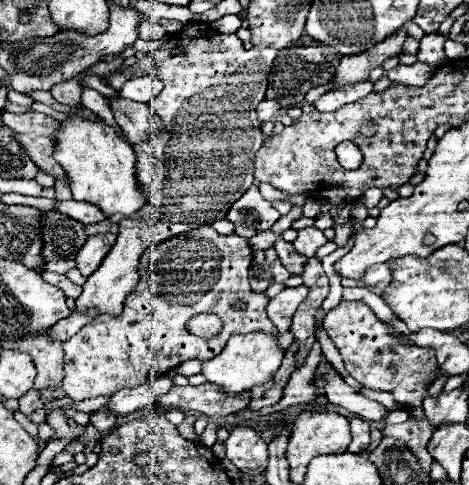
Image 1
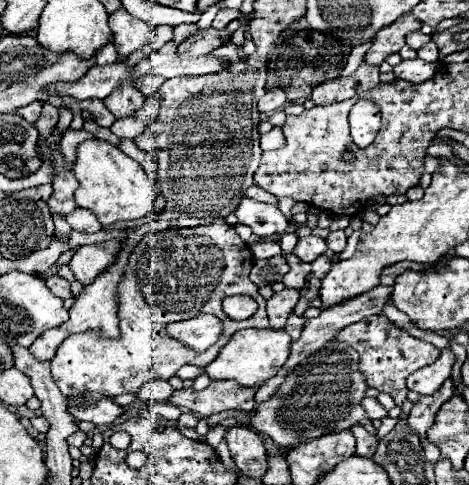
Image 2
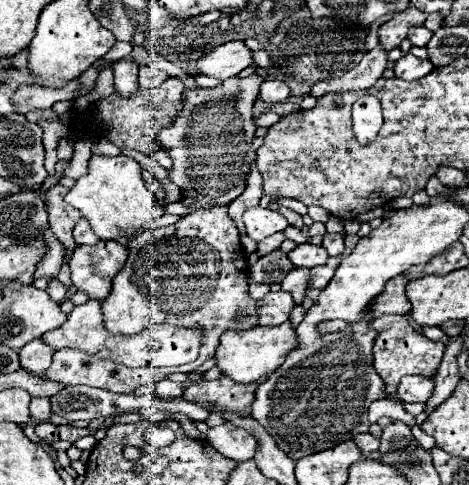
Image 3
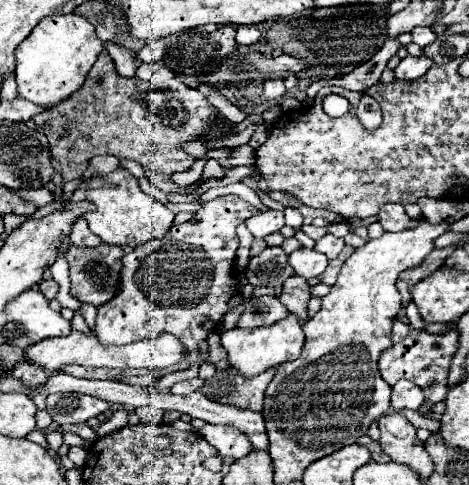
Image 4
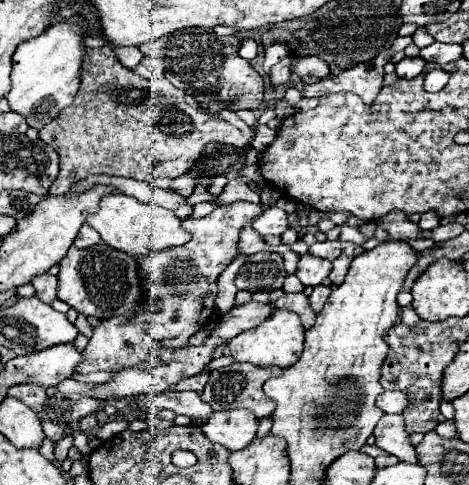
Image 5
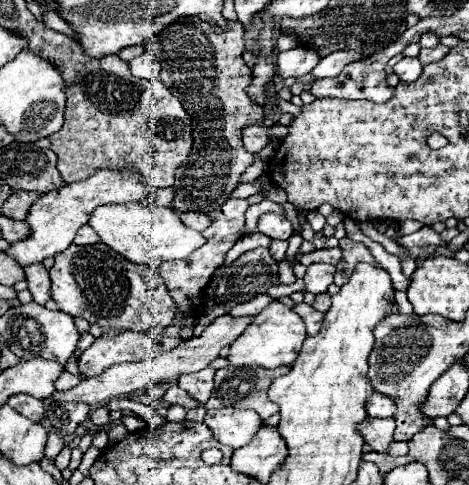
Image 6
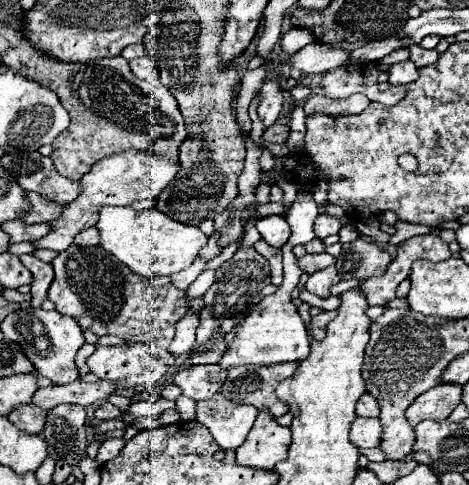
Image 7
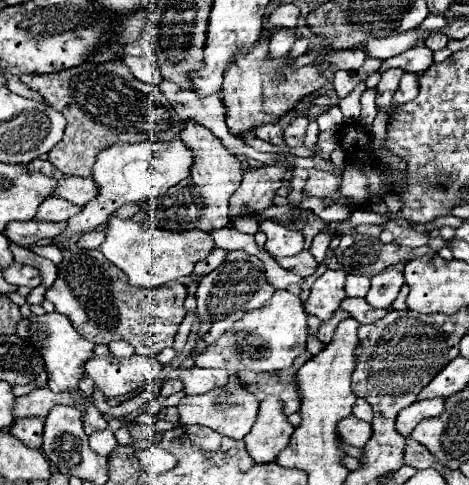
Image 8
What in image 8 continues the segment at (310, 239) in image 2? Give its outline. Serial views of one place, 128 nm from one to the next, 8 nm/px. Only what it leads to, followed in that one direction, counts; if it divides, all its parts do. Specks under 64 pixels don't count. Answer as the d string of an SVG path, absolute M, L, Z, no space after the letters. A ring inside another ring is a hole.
M326 270L320 278L316 278L304 308L308 314L318 316L320 320L328 320L340 306L344 294L344 270Z

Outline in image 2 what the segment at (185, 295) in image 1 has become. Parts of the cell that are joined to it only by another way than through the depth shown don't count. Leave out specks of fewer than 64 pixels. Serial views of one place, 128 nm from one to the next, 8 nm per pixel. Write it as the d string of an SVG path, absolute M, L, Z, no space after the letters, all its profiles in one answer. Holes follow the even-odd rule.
M224 220L146 236L130 254L130 264L118 286L120 336L106 338L102 332L68 336L52 360L52 376L58 382L58 388L64 396L70 396L72 390L92 390L104 396L138 392L140 386L150 380L174 376L184 364L208 366L238 330L268 328L266 300L248 278L252 264L254 256L250 248ZM136 276L140 276L140 280L136 280ZM234 294L248 294L258 302L256 314L246 318L246 322L232 320L222 310L222 300ZM200 312L214 314L224 322L220 340L208 352L196 352L166 334L166 324L192 318Z

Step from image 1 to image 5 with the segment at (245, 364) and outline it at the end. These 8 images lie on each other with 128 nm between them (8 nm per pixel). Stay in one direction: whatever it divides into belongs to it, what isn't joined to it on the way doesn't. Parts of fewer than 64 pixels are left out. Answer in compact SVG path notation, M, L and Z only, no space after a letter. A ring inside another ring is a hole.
M274 310L274 314L264 320L264 324L250 328L248 332L242 332L234 336L228 346L232 350L232 358L236 362L250 362L254 366L278 366L278 368L288 368L296 364L300 358L304 344L304 328L300 324L300 318L294 312L288 310Z

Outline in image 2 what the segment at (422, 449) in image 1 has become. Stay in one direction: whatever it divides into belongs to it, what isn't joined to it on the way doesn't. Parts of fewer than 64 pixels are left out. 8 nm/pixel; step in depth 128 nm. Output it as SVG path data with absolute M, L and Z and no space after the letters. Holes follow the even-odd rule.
M448 378L432 396L422 396L420 402L414 404L412 412L408 414L408 420L406 420L406 426L420 438L424 440L426 438L426 432L428 428L434 424L434 416L436 412L440 410L440 406L452 398L452 380Z

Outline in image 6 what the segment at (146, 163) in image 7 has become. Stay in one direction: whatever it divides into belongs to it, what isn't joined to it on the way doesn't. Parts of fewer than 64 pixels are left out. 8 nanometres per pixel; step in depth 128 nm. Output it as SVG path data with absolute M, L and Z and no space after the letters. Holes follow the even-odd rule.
M98 170L94 176L90 176L88 180L80 180L80 182L72 182L66 184L64 188L52 190L48 194L42 194L36 204L30 208L26 224L30 226L30 236L24 240L18 240L16 244L10 244L10 248L4 252L8 256L12 256L22 268L36 264L36 262L44 262L44 258L52 258L60 252L64 252L80 226L84 226L90 218L90 214L94 212L96 206L100 204L122 204L122 202L140 202L144 200L148 194L152 192L150 186L142 184L140 176L136 176L134 172L128 170Z

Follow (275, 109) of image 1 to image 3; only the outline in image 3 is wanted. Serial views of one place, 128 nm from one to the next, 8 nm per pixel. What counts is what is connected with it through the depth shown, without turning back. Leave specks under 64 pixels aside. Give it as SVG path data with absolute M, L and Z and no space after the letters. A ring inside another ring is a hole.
M264 80L264 84L260 86L260 100L264 104L280 104L290 96L290 88L288 84L280 82L280 80Z

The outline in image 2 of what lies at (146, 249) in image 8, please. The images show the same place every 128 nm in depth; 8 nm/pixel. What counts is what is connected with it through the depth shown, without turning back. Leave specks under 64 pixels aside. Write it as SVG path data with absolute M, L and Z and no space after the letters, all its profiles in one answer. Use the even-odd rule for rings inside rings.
M90 138L78 144L72 170L80 182L78 190L74 192L76 204L92 210L102 226L114 224L118 220L144 218L152 210L158 196L156 184L146 176L146 172L136 160L126 156L118 146L98 138Z

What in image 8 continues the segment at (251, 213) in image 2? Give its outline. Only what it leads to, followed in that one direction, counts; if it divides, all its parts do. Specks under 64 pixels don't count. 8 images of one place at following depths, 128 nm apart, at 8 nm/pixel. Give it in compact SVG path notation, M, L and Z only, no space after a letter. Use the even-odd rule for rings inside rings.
M276 220L260 222L260 230L268 236L264 248L274 256L294 256L304 248L304 236L298 230L292 230Z

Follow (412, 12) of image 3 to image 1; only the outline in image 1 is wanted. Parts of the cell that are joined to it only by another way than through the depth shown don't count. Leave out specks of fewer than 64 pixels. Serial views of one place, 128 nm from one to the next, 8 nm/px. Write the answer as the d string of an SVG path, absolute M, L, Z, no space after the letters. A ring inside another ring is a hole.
M404 28L396 32L396 36L388 36L384 44L376 44L376 48L370 48L368 52L362 52L358 56L344 56L340 60L340 66L334 72L334 78L330 80L332 88L344 88L348 84L364 82L368 74L382 66L388 58L396 58L402 52L402 42L406 40Z

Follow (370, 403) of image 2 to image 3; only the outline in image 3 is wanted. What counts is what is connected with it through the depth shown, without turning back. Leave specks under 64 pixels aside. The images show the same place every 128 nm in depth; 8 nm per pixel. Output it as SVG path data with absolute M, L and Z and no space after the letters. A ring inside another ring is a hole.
M376 400L372 402L372 416L370 416L370 422L374 424L378 418L382 416L390 416L390 418L396 418L396 420L402 420L404 424L408 426L414 426L414 416L408 414L404 410L404 406L396 400Z

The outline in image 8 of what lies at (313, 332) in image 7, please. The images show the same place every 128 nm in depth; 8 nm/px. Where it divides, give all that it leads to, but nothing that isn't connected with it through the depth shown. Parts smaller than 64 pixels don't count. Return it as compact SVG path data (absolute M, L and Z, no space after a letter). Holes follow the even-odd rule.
M338 310L338 312L334 312L334 316L330 318L330 320L326 320L326 322L322 322L320 324L320 328L318 328L318 340L322 342L322 344L328 344L328 340L332 340L332 334L334 334L334 328L336 328L336 324L340 322L340 320L344 320L344 318L348 318L350 314L348 312L344 312L344 310Z

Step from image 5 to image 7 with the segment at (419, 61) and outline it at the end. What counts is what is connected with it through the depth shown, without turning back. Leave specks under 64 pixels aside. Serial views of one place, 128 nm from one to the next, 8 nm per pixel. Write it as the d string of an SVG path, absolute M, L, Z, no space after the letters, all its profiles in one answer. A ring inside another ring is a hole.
M412 60L398 62L398 64L390 66L388 72L390 72L390 78L388 78L390 84L410 84L418 76L418 68L416 68L416 64L412 64Z

